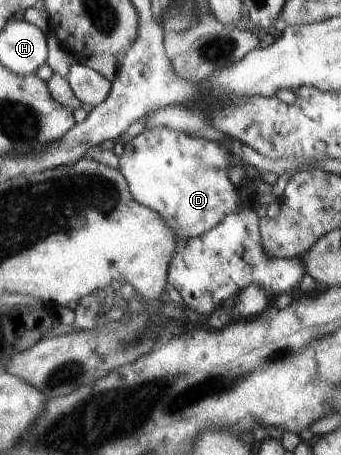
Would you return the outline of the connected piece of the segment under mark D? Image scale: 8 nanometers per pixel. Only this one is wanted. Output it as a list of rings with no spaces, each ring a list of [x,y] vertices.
[[[150,127],[124,143],[118,169],[126,177],[130,194],[140,205],[156,211],[178,242],[204,235],[226,215],[242,209],[240,190],[228,179],[232,153],[216,141],[191,137],[166,127]]]

